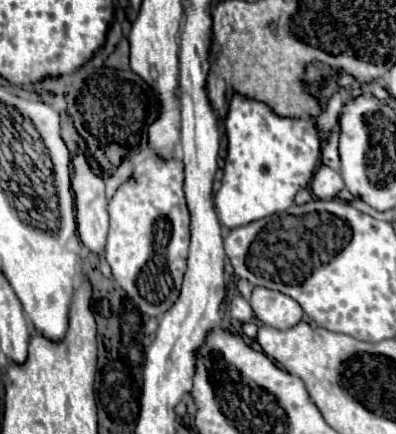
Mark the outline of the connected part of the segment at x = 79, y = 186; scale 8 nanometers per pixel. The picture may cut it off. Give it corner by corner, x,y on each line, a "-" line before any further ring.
78,146
74,156
72,156
72,194
74,194
74,204
76,204
76,226
78,234
84,242
86,248
94,250
96,254
104,252
106,244
106,234
108,234
108,212
106,212
106,196
104,196
104,178
98,170
92,168
88,162
84,150

